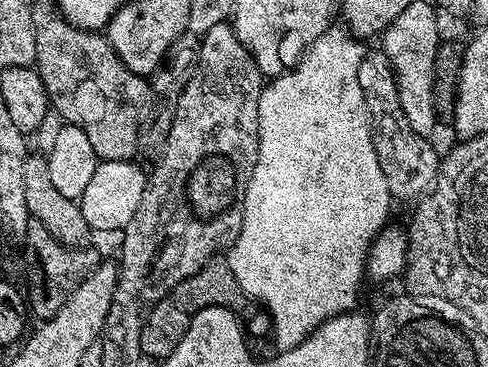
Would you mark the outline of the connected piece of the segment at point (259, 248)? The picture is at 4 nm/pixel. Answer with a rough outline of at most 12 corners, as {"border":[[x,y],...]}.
{"border":[[363,40],[260,93],[228,262],[278,351],[357,308],[392,204]]}

